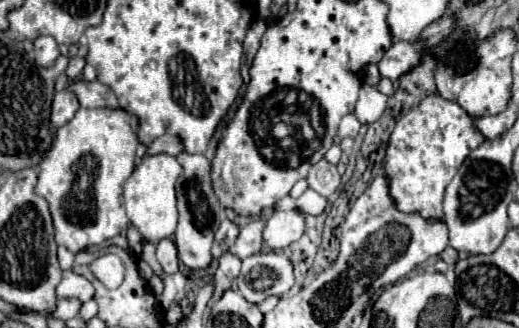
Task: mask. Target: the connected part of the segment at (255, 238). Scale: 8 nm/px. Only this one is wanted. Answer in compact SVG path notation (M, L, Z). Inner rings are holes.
M263 220L249 222L245 228L241 228L241 232L239 232L239 236L237 236L237 240L229 252L241 260L251 256L251 254L261 252L261 248L263 248L261 232L263 232Z

